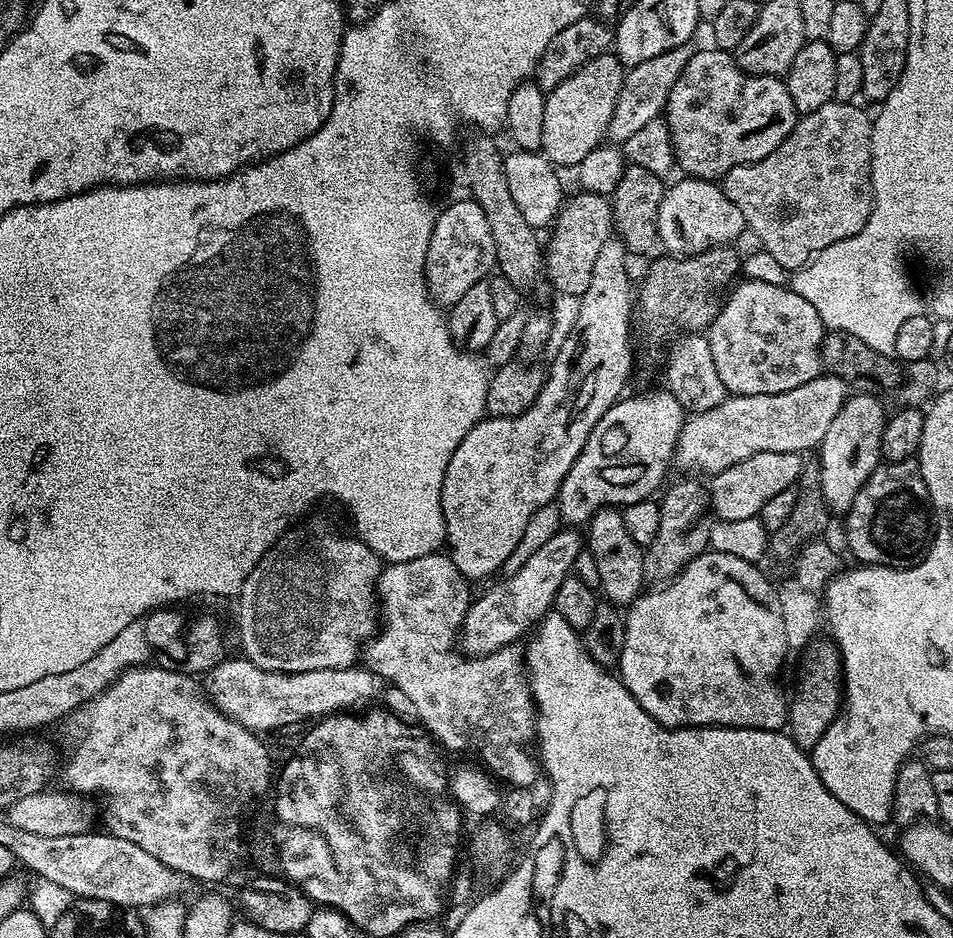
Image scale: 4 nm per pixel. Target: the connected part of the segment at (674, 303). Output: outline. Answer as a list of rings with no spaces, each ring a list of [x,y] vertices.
[[[720,246],[715,249],[714,255],[711,251],[700,253],[698,256],[675,257],[671,254],[661,255],[661,260],[656,260],[648,268],[644,276],[644,285],[638,288],[638,312],[657,325],[663,320],[688,320],[691,321],[693,329],[704,330],[711,324],[718,311],[717,305],[712,305],[712,288],[724,288],[728,290],[733,287],[734,281],[742,272],[742,256],[735,252],[735,247]]]

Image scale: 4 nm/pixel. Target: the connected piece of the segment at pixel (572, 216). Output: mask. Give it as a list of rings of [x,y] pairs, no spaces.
[[[583,190],[577,193],[577,196],[569,195],[566,203],[556,213],[550,228],[552,237],[546,240],[546,251],[542,256],[546,280],[549,280],[562,295],[573,298],[583,296],[586,286],[590,286],[590,273],[594,270],[598,250],[602,250],[602,242],[609,240],[614,232],[609,197]]]

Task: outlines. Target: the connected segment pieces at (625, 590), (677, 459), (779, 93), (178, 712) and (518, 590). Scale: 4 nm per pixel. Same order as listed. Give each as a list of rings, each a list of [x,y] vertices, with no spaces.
[[[615,507],[601,508],[586,525],[586,551],[594,554],[594,563],[600,575],[599,591],[603,599],[615,606],[627,606],[640,595],[645,587],[644,548],[626,530],[623,515]]]
[[[821,374],[815,376],[803,386],[794,386],[794,390],[786,390],[782,394],[758,394],[757,396],[729,395],[718,406],[704,408],[697,411],[697,416],[689,415],[680,431],[676,443],[674,457],[675,467],[680,467],[684,474],[700,474],[708,472],[715,474],[750,458],[754,454],[763,452],[799,452],[807,454],[808,451],[819,449],[822,438],[826,438],[826,430],[830,430],[830,422],[834,422],[838,410],[842,410],[844,401],[850,395],[850,388],[845,381],[837,376]]]
[[[715,46],[707,47],[701,52],[700,49],[693,51],[690,62],[686,62],[686,70],[678,74],[678,82],[674,82],[674,90],[670,90],[662,116],[668,121],[672,145],[684,173],[698,180],[716,182],[734,166],[758,162],[766,158],[766,154],[778,150],[778,146],[786,142],[790,130],[794,130],[798,113],[788,85],[781,77],[752,76],[736,65],[733,53]]]
[[[143,666],[143,667],[131,667],[127,671],[122,672],[117,675],[115,681],[109,685],[104,692],[99,692],[95,698],[90,702],[86,702],[81,708],[74,709],[73,712],[66,718],[66,725],[68,724],[68,735],[65,736],[64,740],[68,743],[68,757],[63,757],[62,760],[62,772],[64,768],[64,784],[63,787],[67,789],[69,793],[73,794],[85,794],[84,792],[104,792],[104,800],[108,803],[108,826],[106,826],[107,831],[117,836],[118,838],[125,839],[129,842],[134,842],[137,846],[142,846],[143,850],[147,853],[152,854],[154,858],[165,864],[168,868],[172,868],[173,871],[180,873],[184,878],[189,878],[193,876],[196,880],[205,880],[208,884],[220,884],[223,880],[228,880],[231,876],[236,876],[240,872],[240,848],[242,852],[242,840],[240,844],[240,815],[244,812],[244,807],[251,802],[255,796],[260,796],[264,791],[269,791],[270,780],[268,784],[268,752],[264,749],[264,744],[259,735],[255,732],[251,732],[248,728],[243,728],[238,722],[234,722],[229,716],[223,716],[219,710],[213,706],[211,700],[208,699],[203,687],[199,683],[196,684],[191,675],[183,670],[177,670],[177,672],[171,672],[168,668],[152,668],[153,666]]]
[[[561,530],[549,538],[518,570],[518,574],[501,579],[485,596],[468,605],[468,612],[458,629],[458,648],[466,657],[495,657],[507,644],[512,644],[524,631],[527,633],[540,619],[548,615],[556,603],[558,586],[575,569],[582,550],[582,536],[576,530]]]

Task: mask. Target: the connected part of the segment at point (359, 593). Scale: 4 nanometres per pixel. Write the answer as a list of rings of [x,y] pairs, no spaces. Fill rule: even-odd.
[[[307,520],[289,527],[276,539],[258,566],[250,570],[238,597],[236,620],[240,623],[243,655],[267,672],[353,667],[361,659],[362,642],[371,640],[378,628],[380,557],[355,535],[343,536],[320,520]]]

